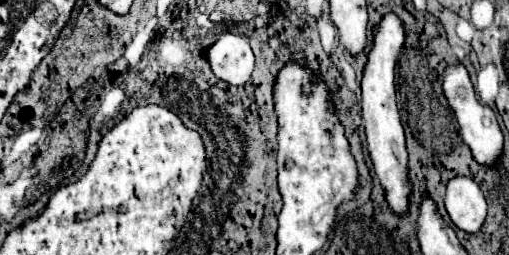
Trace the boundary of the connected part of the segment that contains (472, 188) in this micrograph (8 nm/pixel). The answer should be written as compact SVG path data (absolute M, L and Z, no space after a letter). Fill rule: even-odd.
M457 175L447 183L445 209L457 229L477 233L487 215L487 201L481 187L465 175Z

